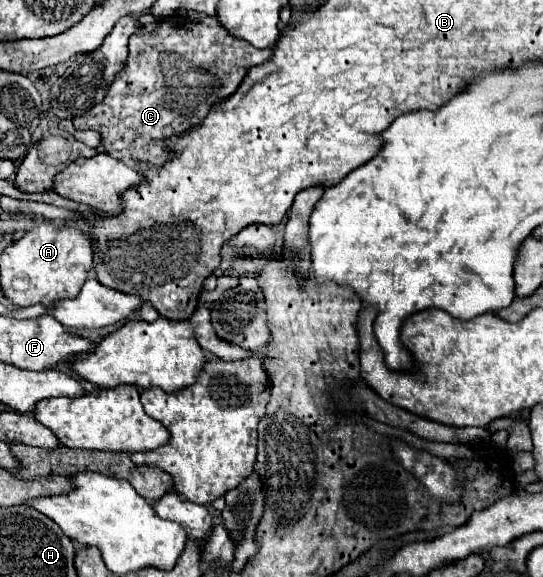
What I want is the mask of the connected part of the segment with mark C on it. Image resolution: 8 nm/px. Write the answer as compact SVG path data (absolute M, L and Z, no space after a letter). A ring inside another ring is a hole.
M209 16L203 20L183 20L183 18L157 20L153 24L141 26L129 38L127 64L117 74L115 82L109 86L105 100L93 106L83 116L77 116L73 124L77 130L91 128L101 132L101 140L103 140L103 146L107 148L107 154L127 164L129 168L137 170L143 162L145 164L149 162L149 166L161 168L169 160L169 156L173 156L173 152L165 148L165 140L171 136L179 136L187 132L189 128L201 124L207 112L219 100L225 100L233 92L237 92L249 68L263 64L267 60L271 60L271 48L259 50L255 46L249 46L245 40L227 34L227 30Z

